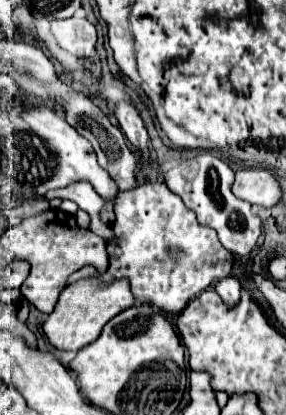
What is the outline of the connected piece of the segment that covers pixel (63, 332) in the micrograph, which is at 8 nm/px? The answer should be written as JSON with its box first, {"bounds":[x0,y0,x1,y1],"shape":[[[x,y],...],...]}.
{"bounds":[44,279,136,351],"shape":[[[80,279],[76,283],[70,283],[54,311],[50,313],[50,317],[44,323],[44,333],[48,337],[48,341],[62,351],[78,351],[82,347],[86,347],[88,343],[92,343],[94,339],[98,339],[102,327],[116,317],[120,311],[132,307],[136,303],[132,291],[130,291],[130,283],[126,283],[126,279],[118,279],[114,283],[104,283],[100,279]]]}

